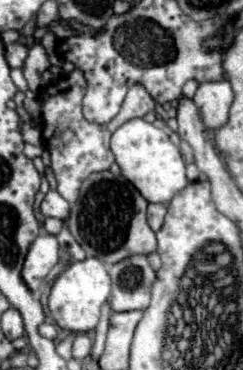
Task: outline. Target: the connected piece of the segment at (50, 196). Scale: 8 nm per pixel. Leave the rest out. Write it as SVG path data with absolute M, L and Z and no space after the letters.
M48 191L46 199L40 205L40 211L44 217L54 217L54 219L66 221L70 215L70 205L68 205L68 201L64 201L60 197L58 191Z

